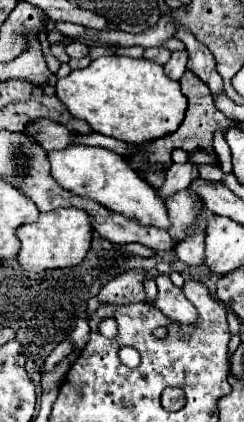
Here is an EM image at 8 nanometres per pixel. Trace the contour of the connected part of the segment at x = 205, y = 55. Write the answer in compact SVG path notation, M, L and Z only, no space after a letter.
M178 27L174 37L186 45L188 69L192 73L196 73L210 87L212 95L216 97L222 91L222 77L216 71L216 63L214 63L212 53L208 51L208 47L198 43L198 39L194 39L194 35L190 35L190 31L186 31L184 27Z

